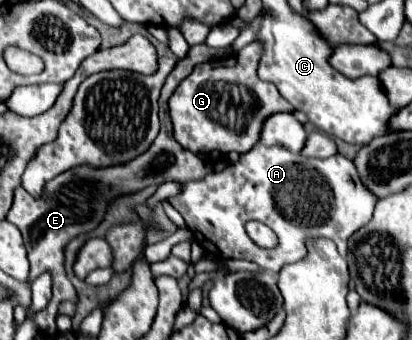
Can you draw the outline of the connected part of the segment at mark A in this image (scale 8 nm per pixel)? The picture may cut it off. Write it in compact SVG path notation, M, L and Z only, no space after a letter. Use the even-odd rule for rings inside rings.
M257 143L251 151L247 151L245 155L241 155L237 163L227 165L223 171L219 171L219 173L209 173L209 175L205 175L205 179L199 179L199 181L183 183L183 185L181 185L181 193L175 195L175 197L169 197L167 201L183 215L183 219L187 221L187 227L189 227L189 229L193 231L193 235L195 235L195 241L197 241L203 249L207 249L211 255L215 255L215 257L219 257L219 259L247 259L247 261L257 263L261 269L269 269L269 271L279 273L285 265L297 263L297 261L301 261L301 259L307 255L307 241L309 241L309 239L327 237L327 239L335 241L339 253L341 253L343 257L347 257L347 239L357 231L357 227L363 227L363 225L371 219L373 207L375 207L375 203L377 203L377 197L361 183L361 177L357 175L355 163L353 163L351 159L343 157L343 155L333 155L333 157L329 157L329 159L305 159L301 153L291 153L291 151L287 151L285 147L277 147L277 145L275 145L275 147L265 147L263 143ZM251 219L257 219L257 221L265 223L267 227L271 227L273 233L275 233L277 239L279 239L279 247L275 247L275 249L261 249L261 247L253 243L245 230L247 221L251 221Z

